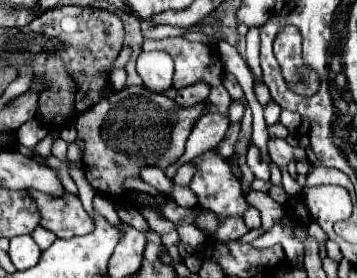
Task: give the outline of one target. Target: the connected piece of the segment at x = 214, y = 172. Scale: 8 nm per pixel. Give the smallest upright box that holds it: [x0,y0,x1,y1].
[190,150,248,214]

